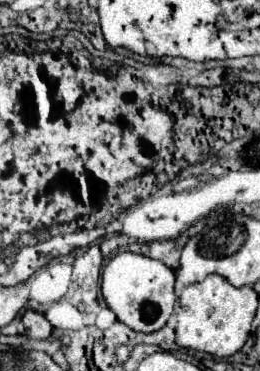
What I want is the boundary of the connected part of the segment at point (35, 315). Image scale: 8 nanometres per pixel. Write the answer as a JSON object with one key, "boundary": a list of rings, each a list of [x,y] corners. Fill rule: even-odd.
{"boundary":[[[27,309],[21,317],[25,329],[27,329],[27,335],[33,337],[33,339],[47,339],[51,335],[51,323],[45,319],[43,313],[39,311],[33,311],[33,309]]]}

